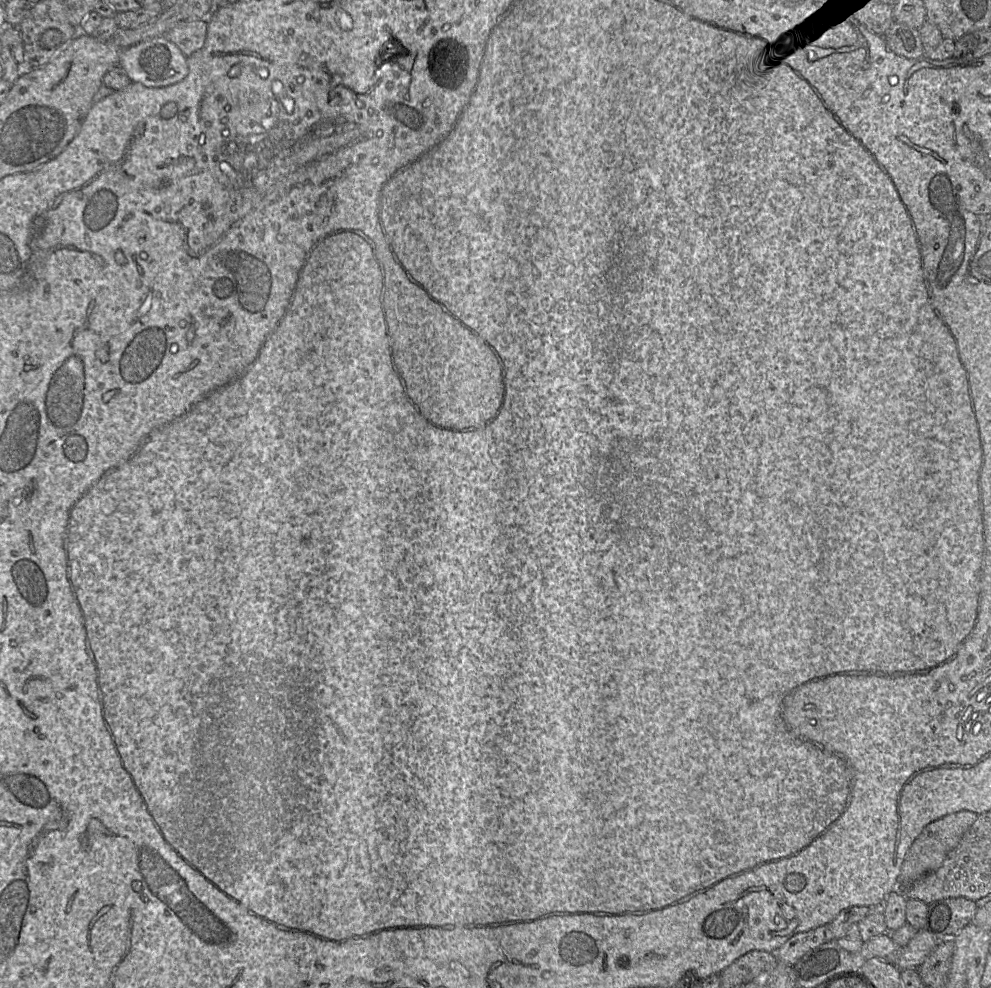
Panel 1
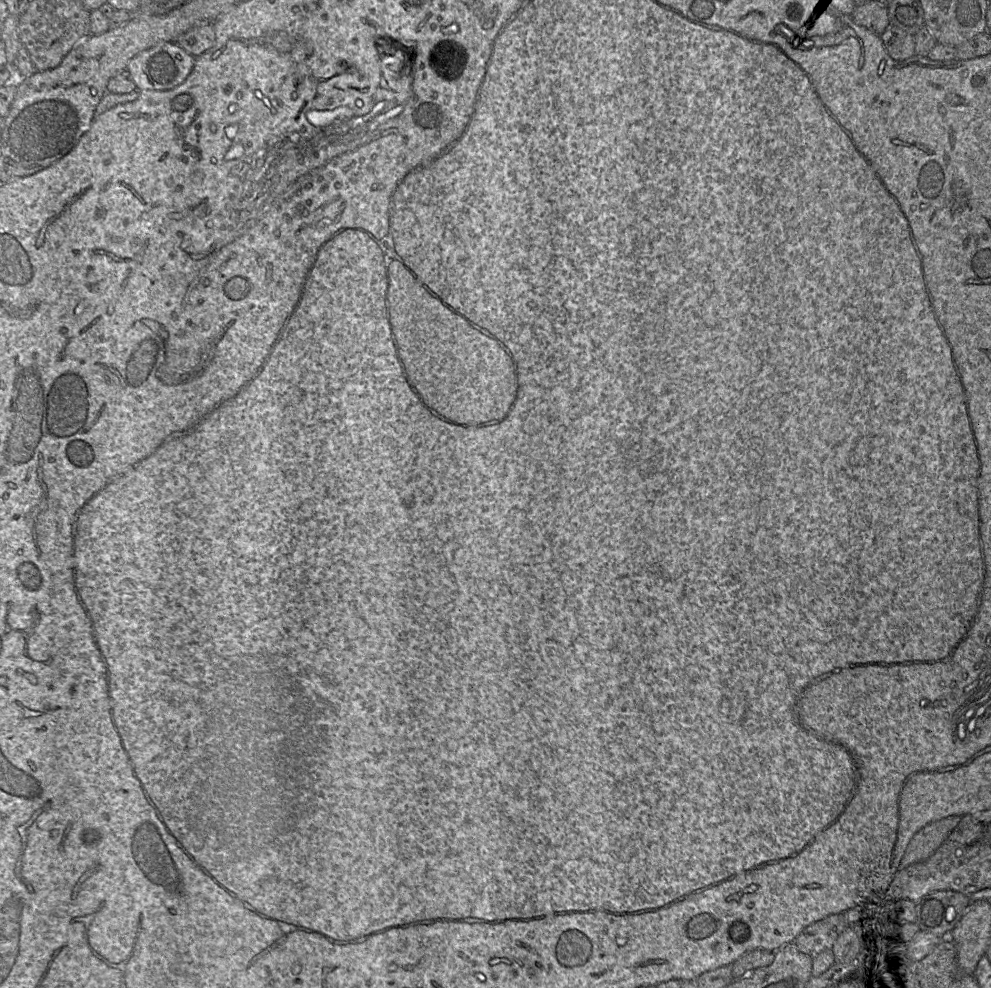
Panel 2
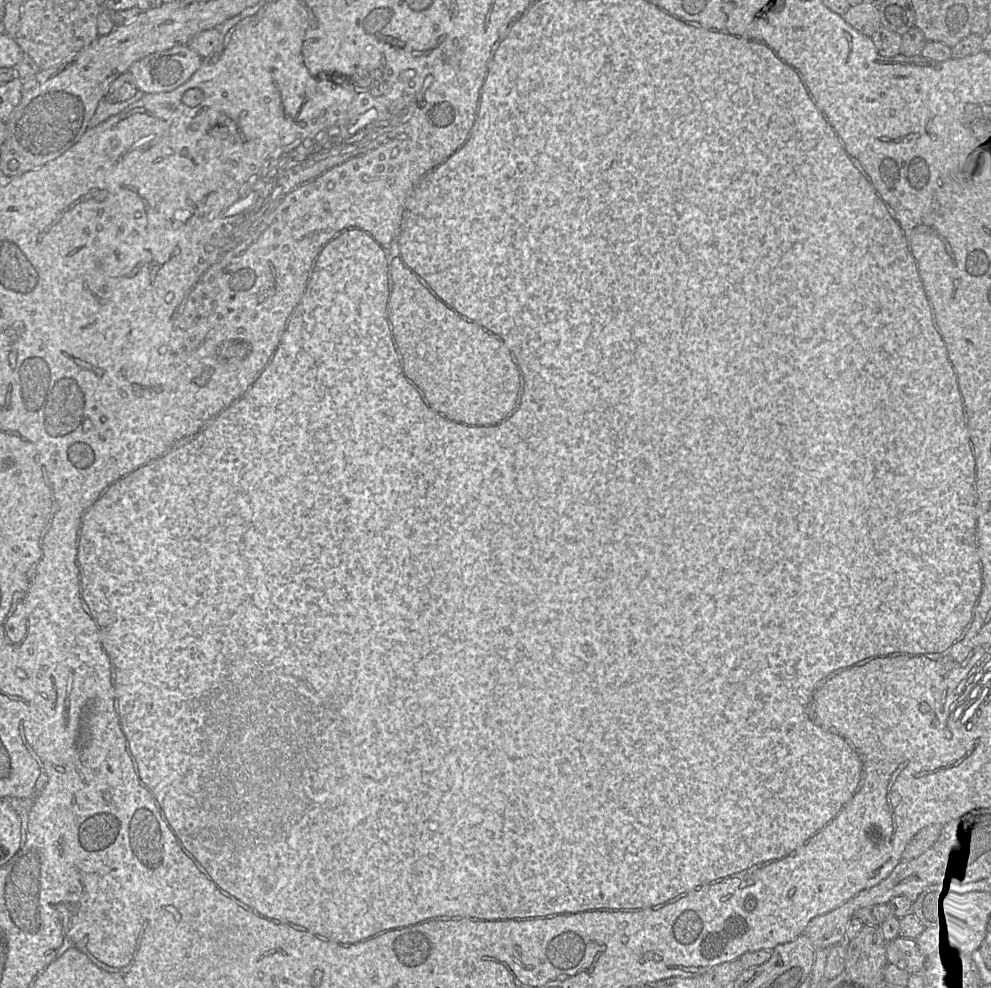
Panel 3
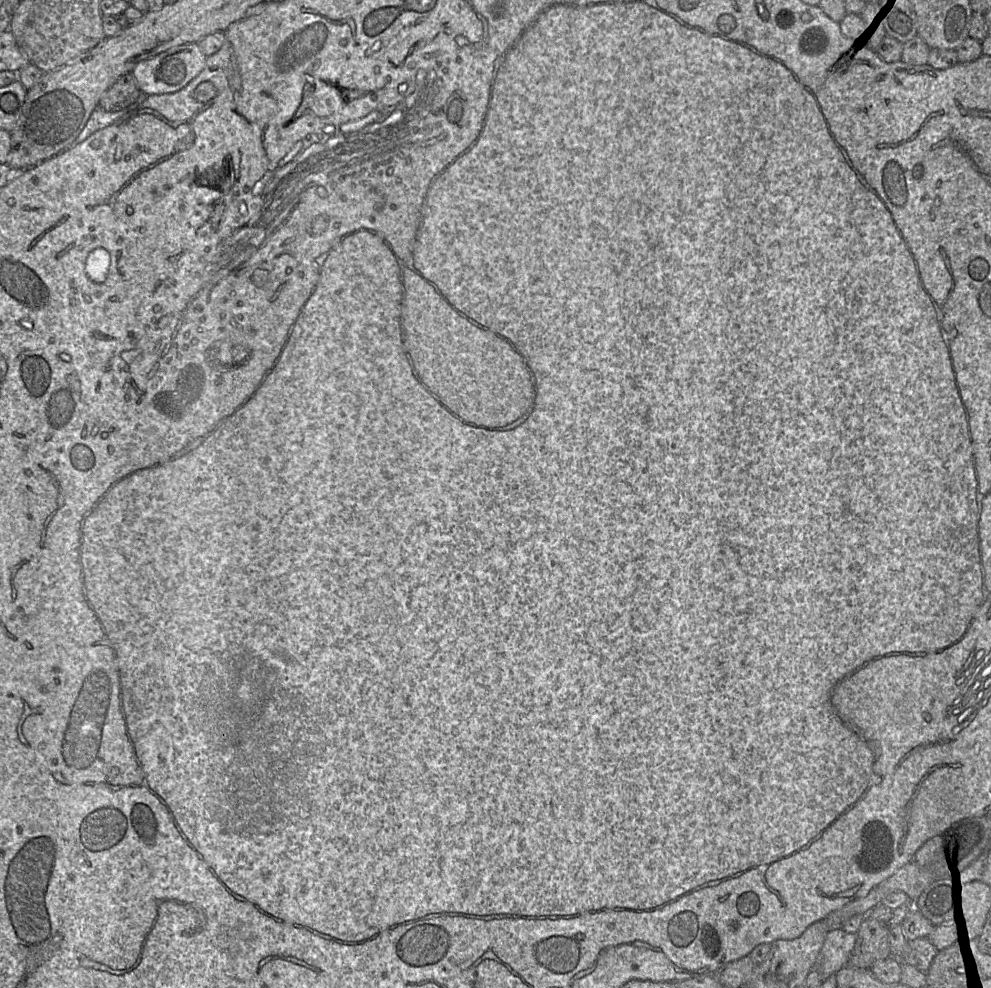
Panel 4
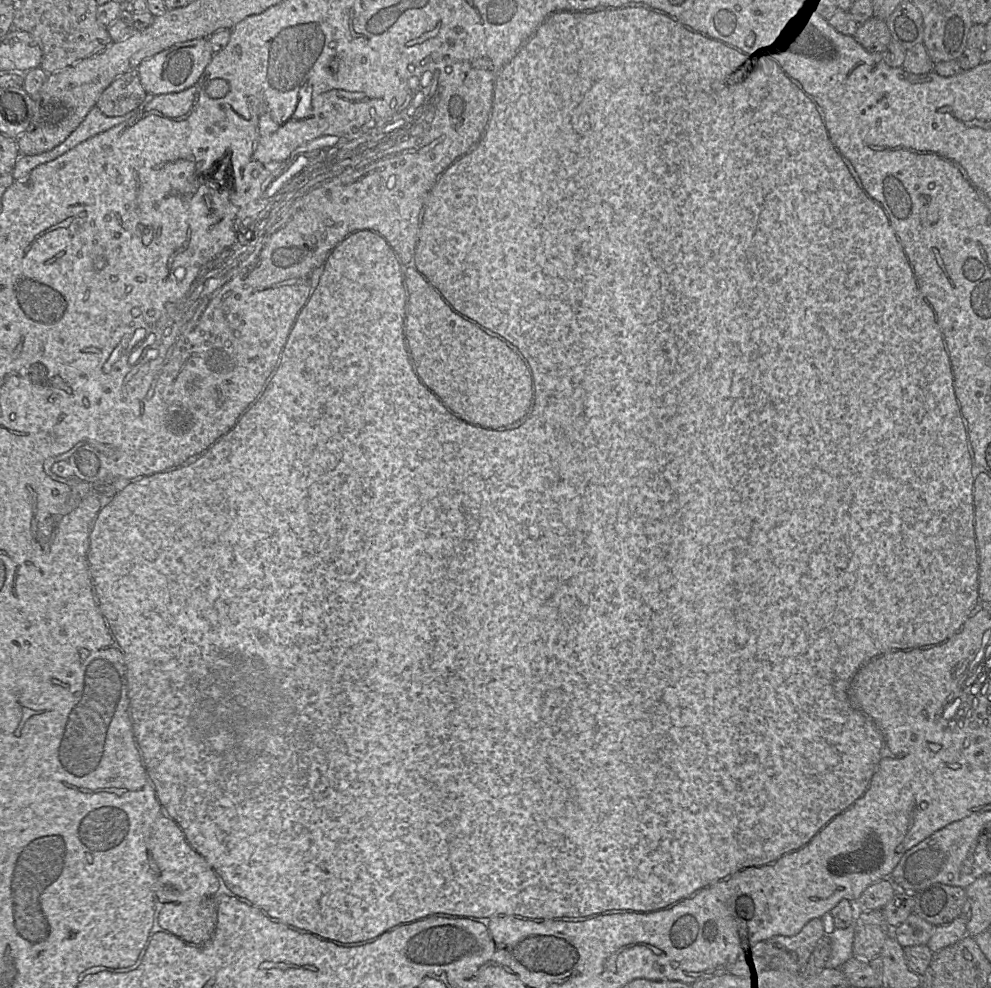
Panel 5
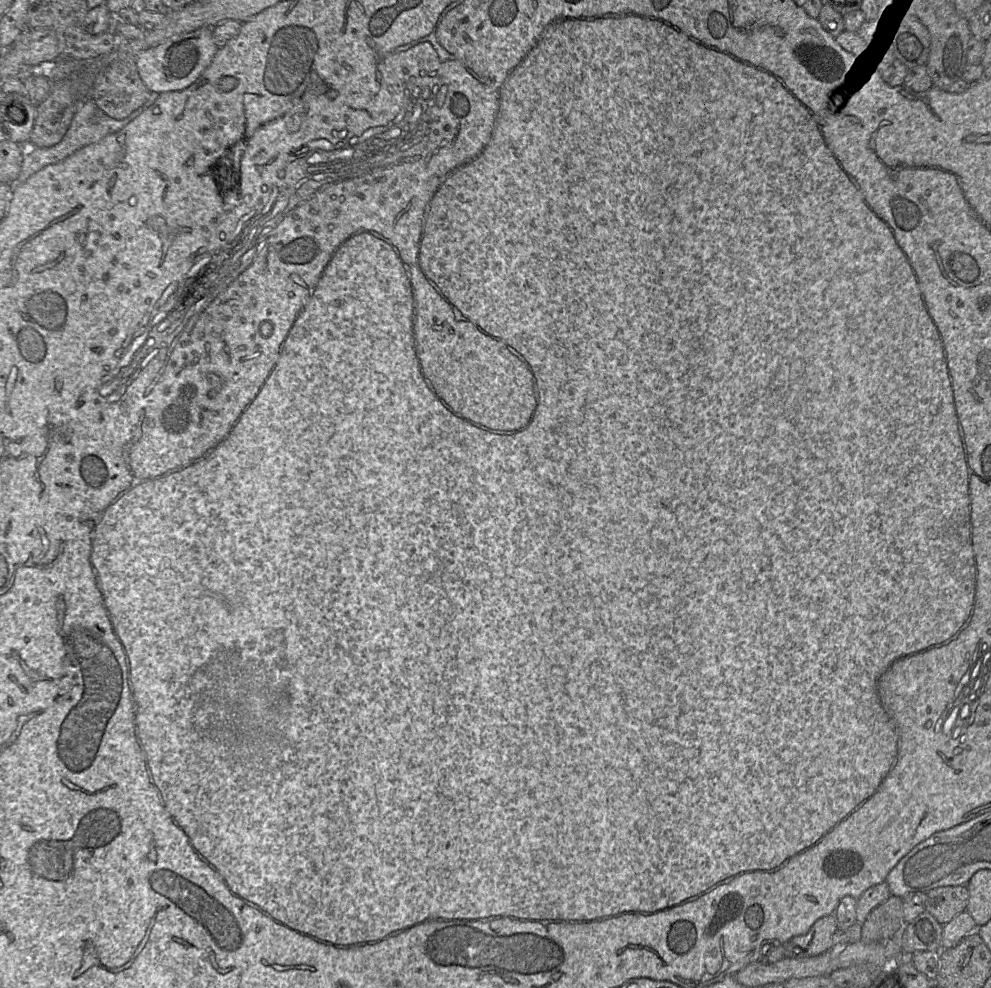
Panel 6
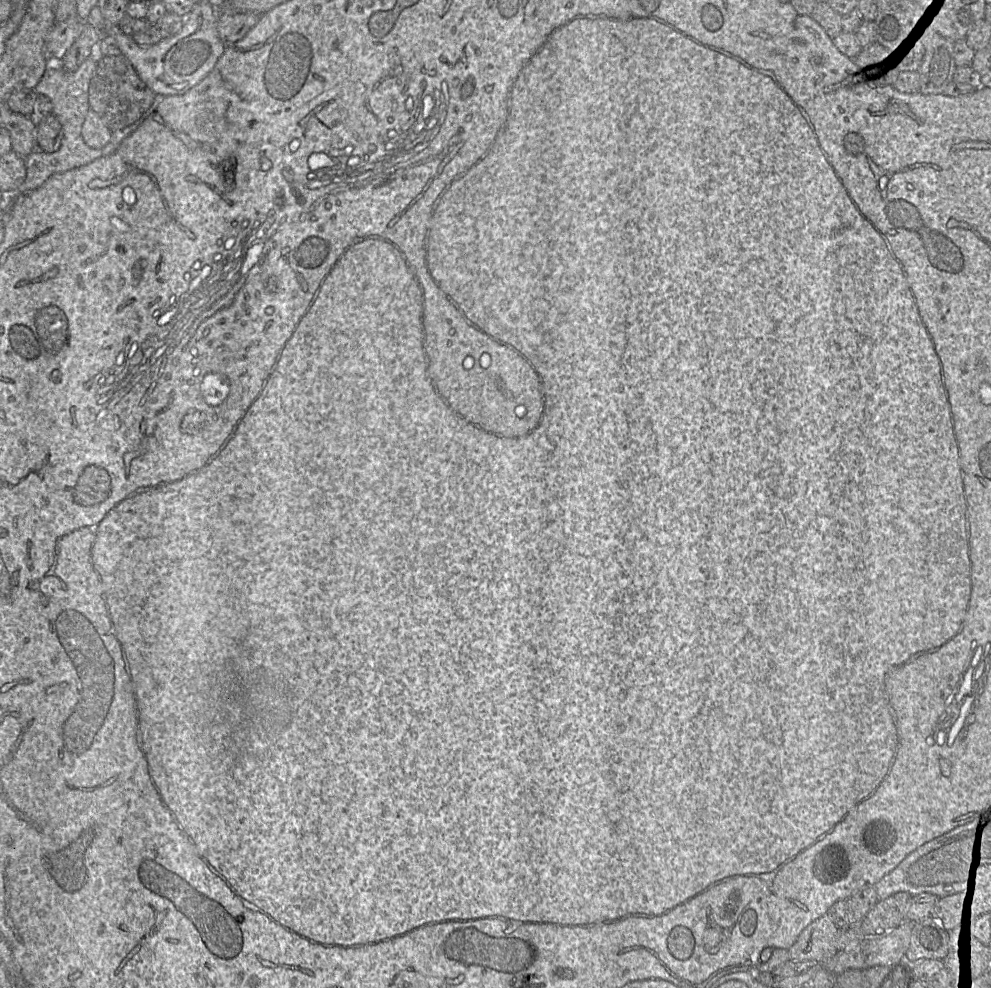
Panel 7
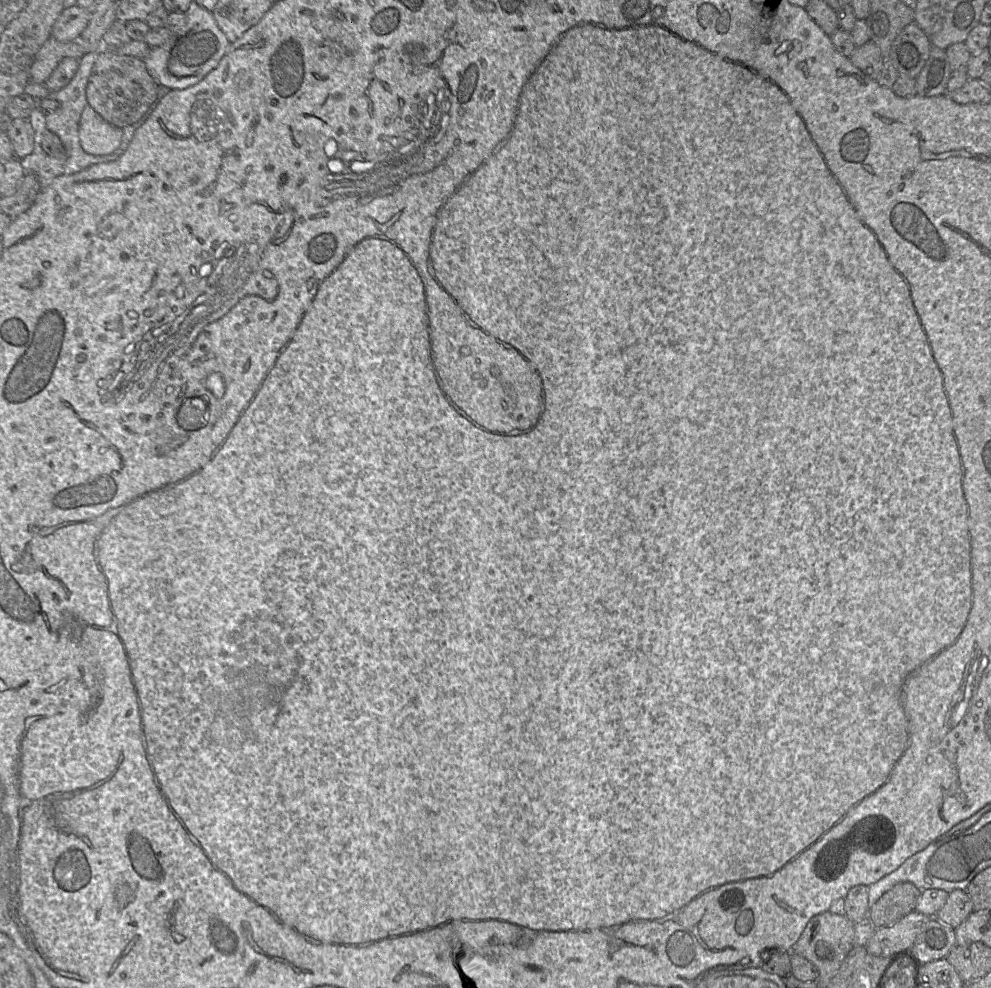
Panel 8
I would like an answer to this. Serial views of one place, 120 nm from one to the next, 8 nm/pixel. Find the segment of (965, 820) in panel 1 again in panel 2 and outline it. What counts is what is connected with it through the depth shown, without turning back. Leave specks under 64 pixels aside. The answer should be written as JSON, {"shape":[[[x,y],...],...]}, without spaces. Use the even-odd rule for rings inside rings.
{"shape":[[[949,816],[919,830],[909,842],[899,869],[928,859],[943,844],[961,821],[962,816]]]}

